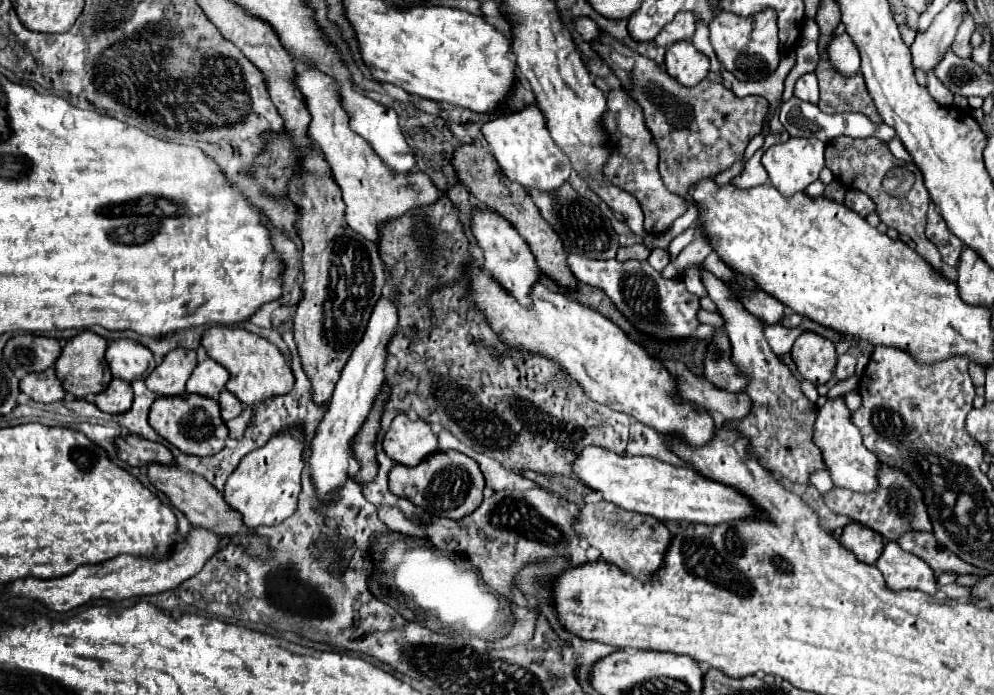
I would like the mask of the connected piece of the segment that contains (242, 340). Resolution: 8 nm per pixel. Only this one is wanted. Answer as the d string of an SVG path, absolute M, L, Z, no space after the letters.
M227 325L207 327L203 331L201 345L205 347L207 355L213 361L223 365L231 373L225 387L235 397L239 397L241 403L245 403L245 405L263 403L269 397L285 395L285 391L289 391L289 387L293 387L295 379L293 379L291 369L289 369L285 357L281 355L281 351L267 339L263 339L255 333L249 333L243 327L227 327Z

